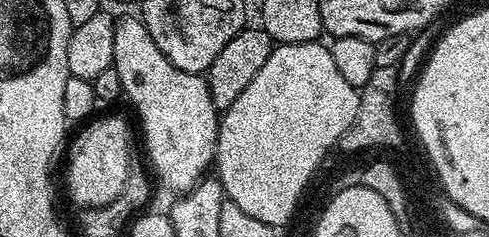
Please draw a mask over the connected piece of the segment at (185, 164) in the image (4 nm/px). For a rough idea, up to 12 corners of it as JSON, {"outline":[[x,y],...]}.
{"outline":[[139,16],[113,65],[157,182],[186,194],[212,169],[221,114]]}

